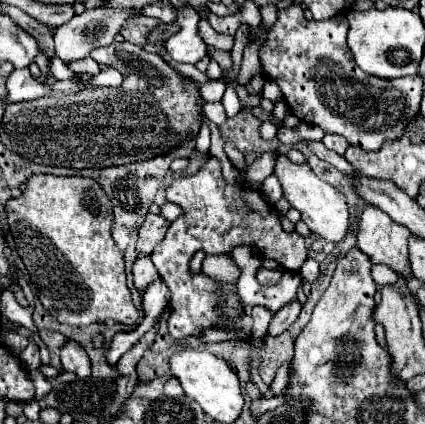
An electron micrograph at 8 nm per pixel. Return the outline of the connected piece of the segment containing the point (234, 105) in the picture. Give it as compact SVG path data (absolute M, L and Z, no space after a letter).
M228 84L226 92L224 92L224 100L222 100L222 106L224 106L228 118L232 118L240 112L240 102L238 102L238 96L236 96L234 88L236 88L236 84Z

